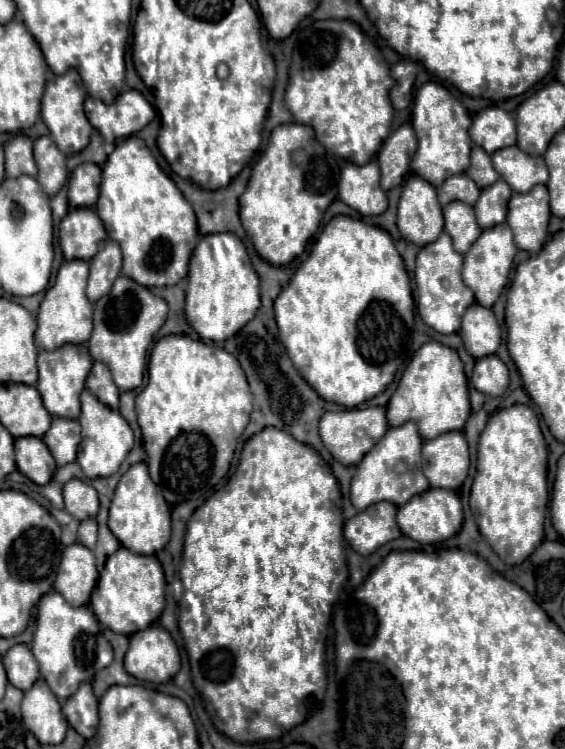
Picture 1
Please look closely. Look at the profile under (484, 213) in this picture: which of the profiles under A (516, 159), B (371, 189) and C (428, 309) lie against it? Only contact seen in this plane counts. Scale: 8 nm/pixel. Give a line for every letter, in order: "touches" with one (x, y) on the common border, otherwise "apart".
A: touches (507, 184)
B: apart
C: apart

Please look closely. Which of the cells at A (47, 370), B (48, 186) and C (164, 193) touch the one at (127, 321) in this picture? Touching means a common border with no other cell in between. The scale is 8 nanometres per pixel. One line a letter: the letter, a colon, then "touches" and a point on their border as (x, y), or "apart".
A: touches (90, 352)
B: apart
C: touches (135, 281)

